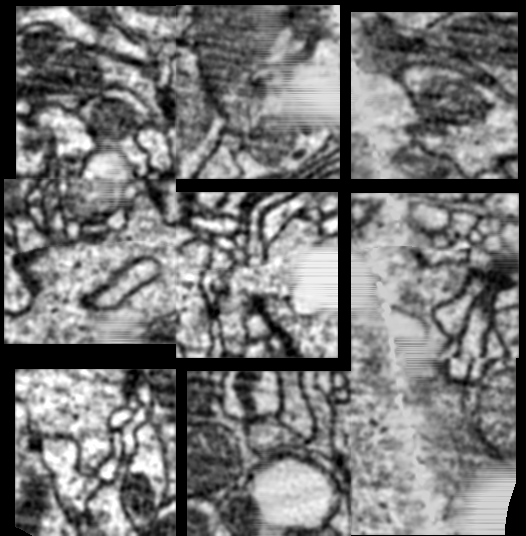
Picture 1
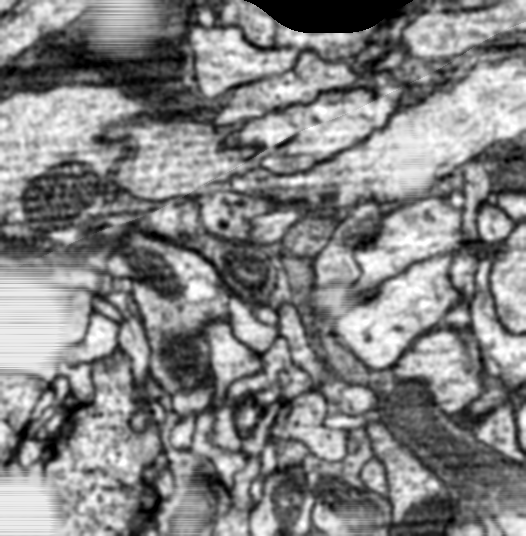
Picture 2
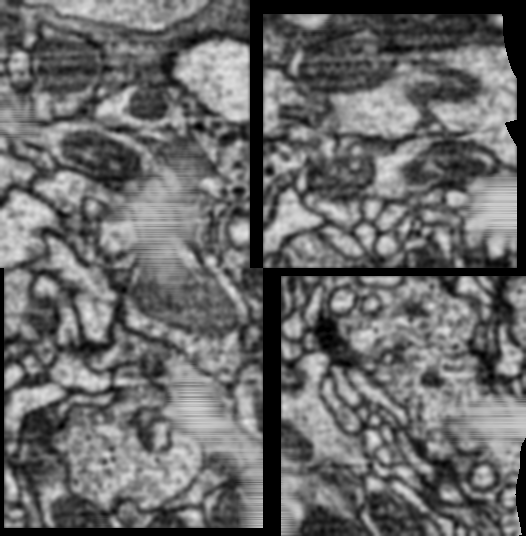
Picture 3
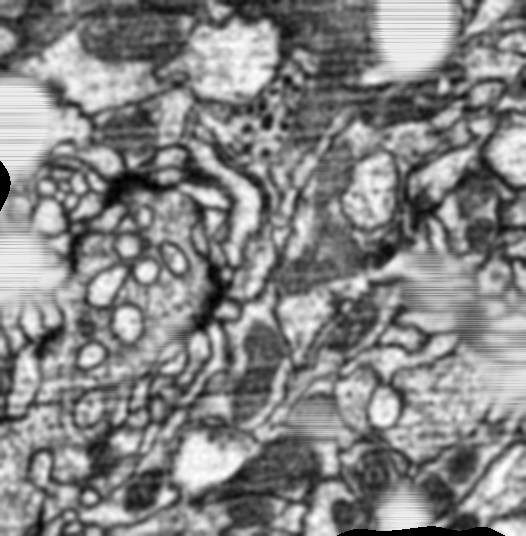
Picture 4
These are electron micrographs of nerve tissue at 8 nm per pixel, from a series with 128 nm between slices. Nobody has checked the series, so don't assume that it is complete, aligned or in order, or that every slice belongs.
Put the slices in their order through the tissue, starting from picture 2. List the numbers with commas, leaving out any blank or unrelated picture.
2, 3, 4, 1

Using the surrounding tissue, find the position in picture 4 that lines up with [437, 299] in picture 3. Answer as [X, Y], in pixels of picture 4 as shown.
[84, 272]

